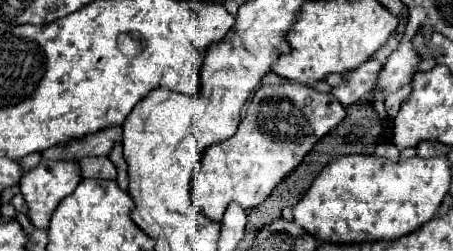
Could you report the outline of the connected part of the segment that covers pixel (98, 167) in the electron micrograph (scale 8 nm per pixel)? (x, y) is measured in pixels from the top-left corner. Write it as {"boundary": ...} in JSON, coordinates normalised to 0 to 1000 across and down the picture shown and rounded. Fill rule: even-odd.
{"boundary":[[[203,622],[177,637],[181,709],[256,709],[256,661],[243,645],[238,622]]]}

